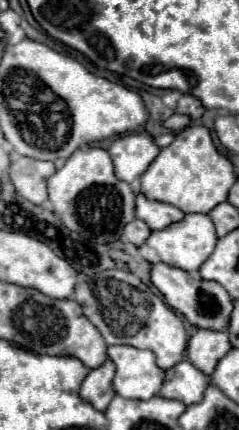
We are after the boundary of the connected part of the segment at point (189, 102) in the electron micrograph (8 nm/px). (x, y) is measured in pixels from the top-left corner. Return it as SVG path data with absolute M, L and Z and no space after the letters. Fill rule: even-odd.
M184 94L184 96L180 98L180 102L178 102L176 112L190 116L190 120L198 120L198 118L204 114L204 108L202 108L202 104L200 104L198 98Z

